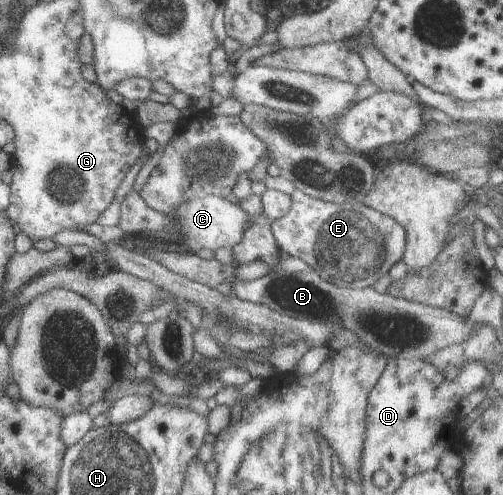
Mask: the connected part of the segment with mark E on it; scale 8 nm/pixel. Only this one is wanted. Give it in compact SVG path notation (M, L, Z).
M297 189L290 194L289 211L286 211L285 215L281 215L279 219L270 221L269 227L281 251L301 259L307 268L317 271L321 279L329 278L339 284L355 283L357 289L373 285L377 279L381 279L393 263L402 259L403 249L405 249L405 228L392 217L379 213L375 209L369 209L361 202L356 204L326 202Z

